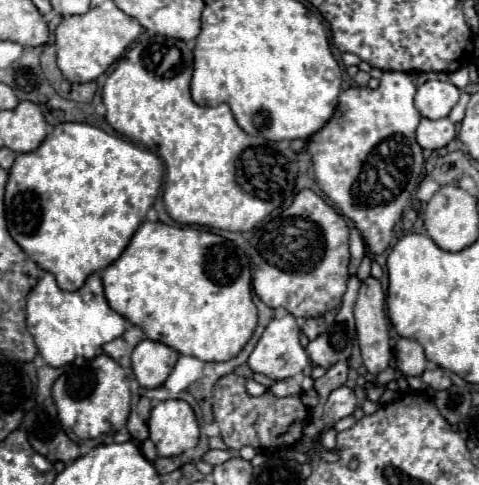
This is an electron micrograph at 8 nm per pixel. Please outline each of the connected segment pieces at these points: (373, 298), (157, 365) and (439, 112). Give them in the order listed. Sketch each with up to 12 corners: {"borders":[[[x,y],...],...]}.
{"borders":[[[379,280],[361,284],[357,340],[371,374],[389,366],[391,344]],[[141,340],[133,350],[133,374],[143,388],[161,386],[179,354]],[[429,80],[417,88],[415,108],[423,118],[449,116],[459,100],[453,82]]]}

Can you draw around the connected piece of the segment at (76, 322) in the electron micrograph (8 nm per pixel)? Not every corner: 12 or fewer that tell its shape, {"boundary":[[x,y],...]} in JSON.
{"boundary":[[45,272],[27,296],[35,362],[91,360],[125,318],[99,274],[65,292]]}

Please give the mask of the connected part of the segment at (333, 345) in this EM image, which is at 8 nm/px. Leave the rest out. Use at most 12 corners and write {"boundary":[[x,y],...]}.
{"boundary":[[333,322],[307,346],[315,366],[349,358],[355,330]]}

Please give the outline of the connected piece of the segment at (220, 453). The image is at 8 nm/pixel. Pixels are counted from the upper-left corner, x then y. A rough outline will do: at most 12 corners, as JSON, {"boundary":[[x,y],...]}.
{"boundary":[[209,450],[203,462],[217,466],[233,456],[231,450]]}

